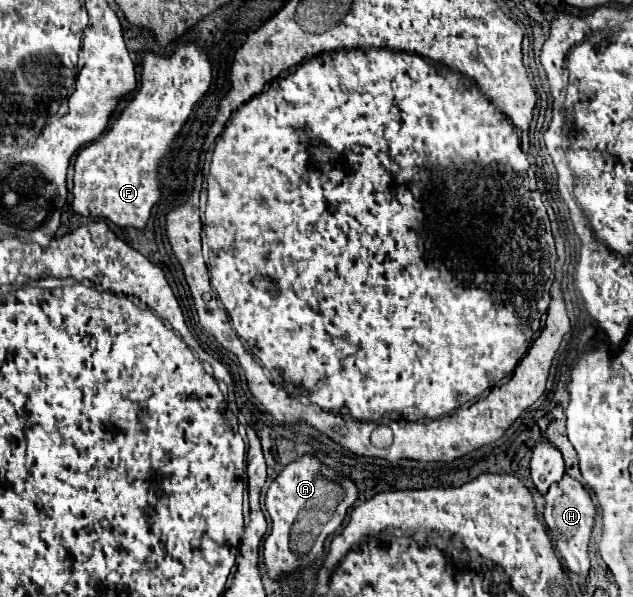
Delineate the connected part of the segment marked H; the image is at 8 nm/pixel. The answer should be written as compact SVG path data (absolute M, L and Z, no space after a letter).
M563 476L559 484L551 486L551 492L545 496L545 524L555 534L555 548L563 558L563 564L569 572L587 578L589 574L589 556L587 556L587 544L593 528L595 518L595 504L589 498L589 492L571 476Z

